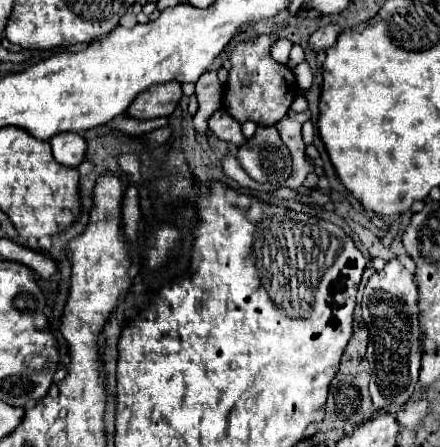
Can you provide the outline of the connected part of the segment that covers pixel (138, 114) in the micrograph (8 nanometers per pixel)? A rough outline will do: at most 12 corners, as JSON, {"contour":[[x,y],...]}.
{"contour":[[177,82],[155,86],[135,98],[127,116],[171,116],[181,96]]}

